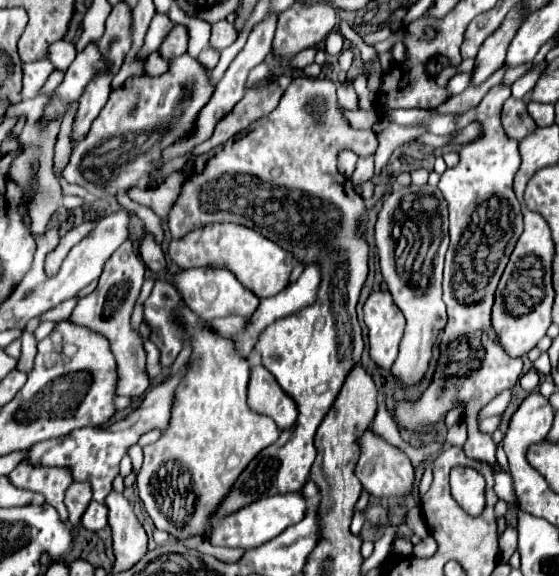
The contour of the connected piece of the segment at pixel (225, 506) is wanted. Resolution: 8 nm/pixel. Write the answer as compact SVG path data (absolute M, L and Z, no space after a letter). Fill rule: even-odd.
M306 75L296 77L292 85L284 91L280 105L269 115L252 123L248 127L248 133L236 141L236 165L234 165L234 139L212 149L200 171L198 171L198 159L196 159L194 173L190 175L190 179L184 181L180 195L168 213L168 229L176 239L208 223L238 223L258 231L266 239L272 239L284 251L294 253L300 263L304 265L316 263L320 269L320 289L318 289L316 301L292 315L276 319L276 323L268 325L258 335L258 341L254 345L254 351L260 355L262 365L276 377L278 385L296 401L298 421L294 429L282 433L282 439L278 443L262 449L250 461L250 465L240 473L240 477L232 485L230 493L218 505L212 519L222 519L238 511L240 507L254 503L256 499L262 499L268 495L296 493L304 487L310 467L316 459L314 433L322 423L322 419L326 417L326 411L334 405L336 395L340 393L340 387L350 375L348 371L352 371L352 367L360 363L360 355L364 349L360 325L356 319L356 303L368 275L370 247L362 227L366 205L364 205L364 199L354 191L352 183L336 171L336 159L340 149L352 149L358 155L374 155L378 147L378 139L370 129L354 129L348 123L348 119L338 111L336 83L332 83L330 79L312 79ZM312 97L324 97L326 113L320 121L316 121L306 111L306 101Z

